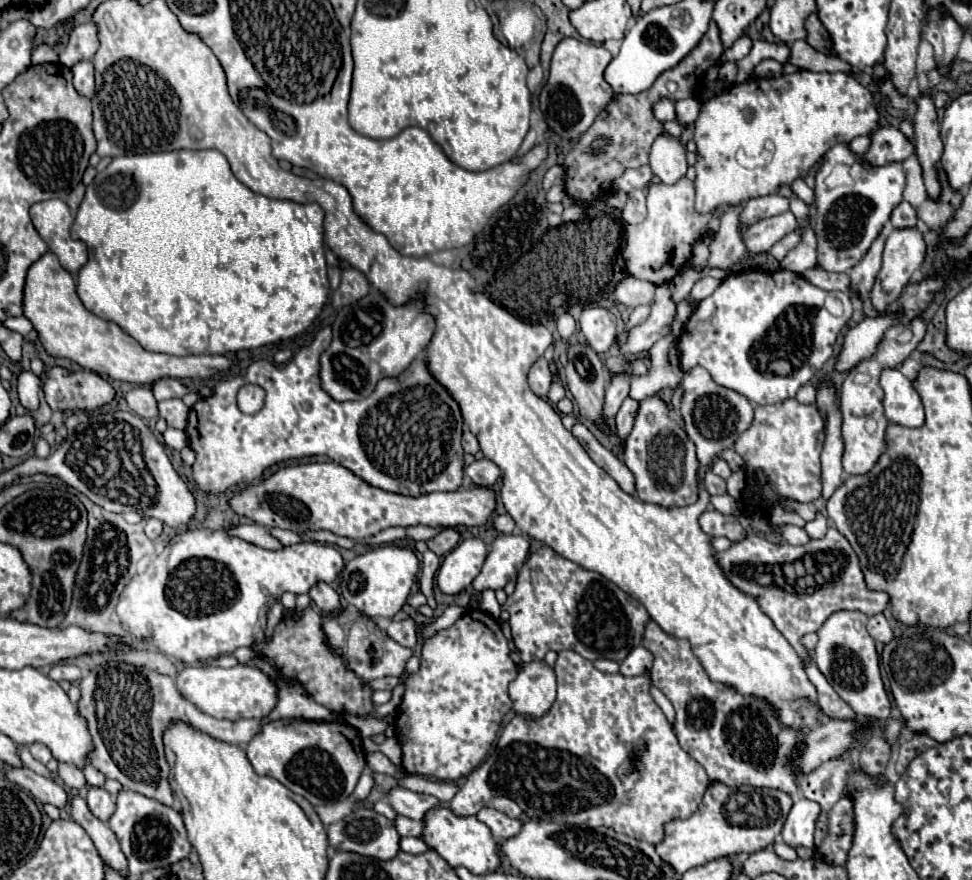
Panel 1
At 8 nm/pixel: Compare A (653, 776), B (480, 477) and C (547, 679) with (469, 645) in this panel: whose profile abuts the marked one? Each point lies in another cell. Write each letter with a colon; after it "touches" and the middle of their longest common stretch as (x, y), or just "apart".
A: touches (487, 754)
B: apart
C: touches (508, 691)

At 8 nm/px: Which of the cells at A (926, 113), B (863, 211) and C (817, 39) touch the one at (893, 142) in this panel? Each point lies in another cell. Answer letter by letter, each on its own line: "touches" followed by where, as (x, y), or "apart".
A: touches (914, 147)
B: touches (882, 164)
C: apart

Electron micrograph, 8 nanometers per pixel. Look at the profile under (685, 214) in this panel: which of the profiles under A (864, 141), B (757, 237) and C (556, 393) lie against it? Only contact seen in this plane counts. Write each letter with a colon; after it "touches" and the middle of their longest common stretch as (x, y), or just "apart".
A: apart
B: apart
C: apart

